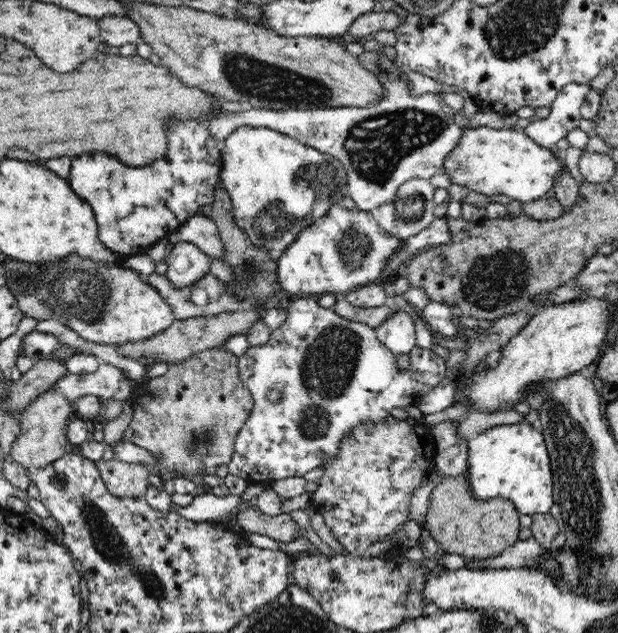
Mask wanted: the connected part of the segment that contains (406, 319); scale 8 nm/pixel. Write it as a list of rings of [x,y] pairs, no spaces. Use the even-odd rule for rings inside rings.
[[[394,307],[393,312],[376,328],[376,333],[393,354],[409,354],[415,346],[415,334],[417,334],[413,314],[403,308]]]

